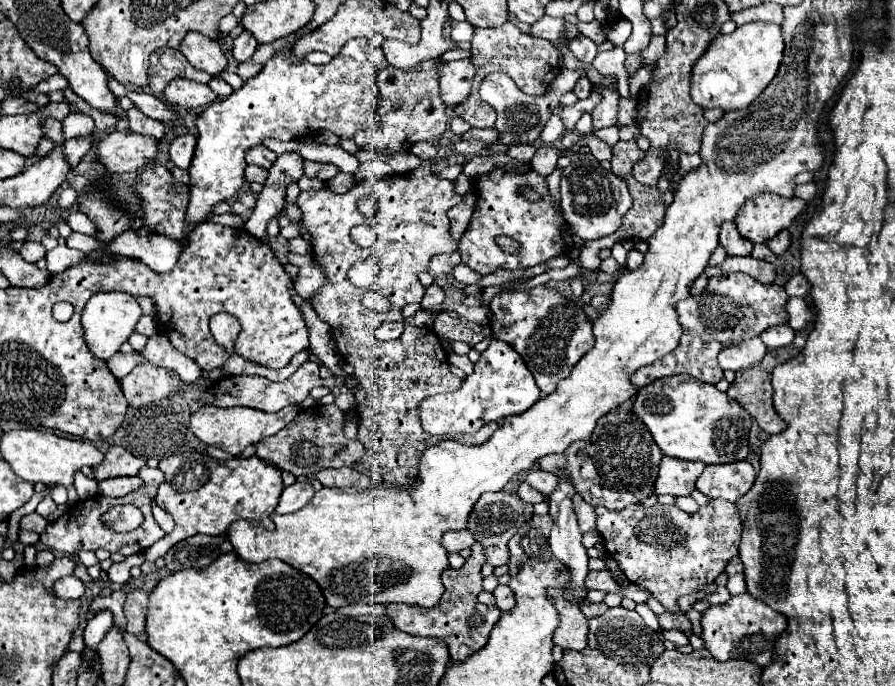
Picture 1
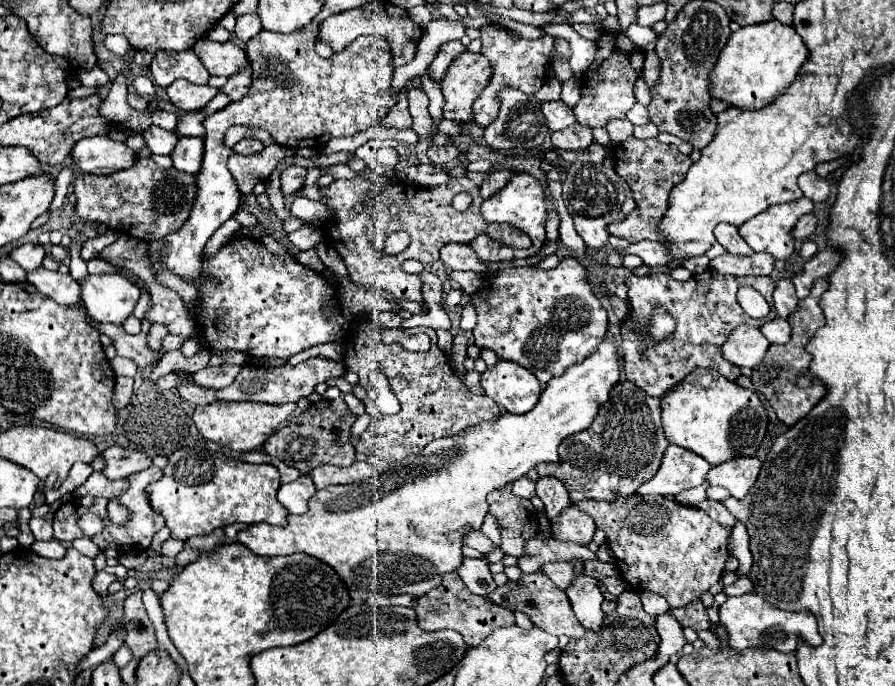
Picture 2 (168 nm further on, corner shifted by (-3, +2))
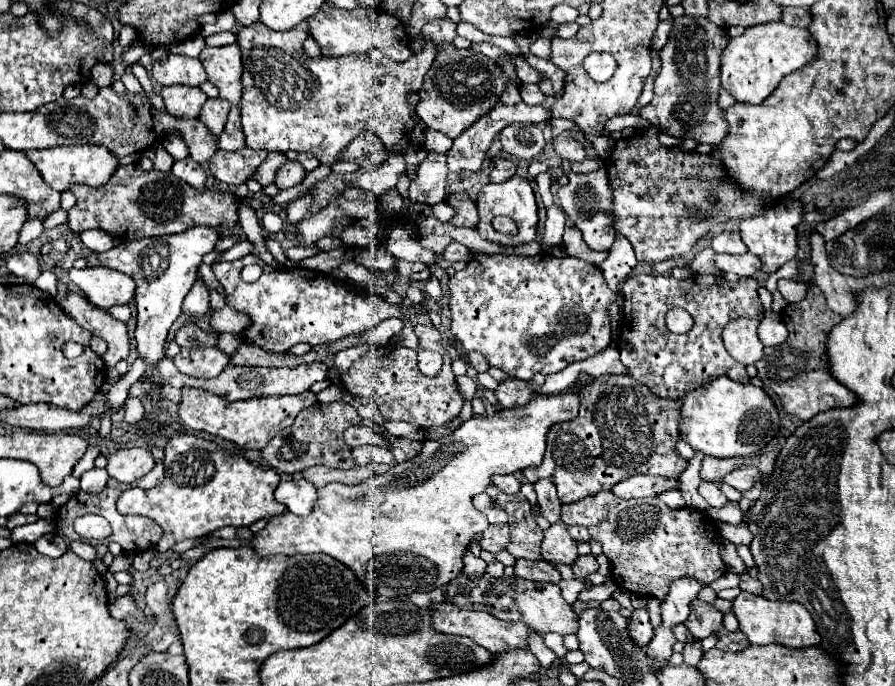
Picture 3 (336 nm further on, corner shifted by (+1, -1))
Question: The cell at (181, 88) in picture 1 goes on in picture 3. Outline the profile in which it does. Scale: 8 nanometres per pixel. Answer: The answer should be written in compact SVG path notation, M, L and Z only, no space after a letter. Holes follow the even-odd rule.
M165 86L161 90L165 110L175 118L199 118L199 112L207 100L201 88L191 86Z

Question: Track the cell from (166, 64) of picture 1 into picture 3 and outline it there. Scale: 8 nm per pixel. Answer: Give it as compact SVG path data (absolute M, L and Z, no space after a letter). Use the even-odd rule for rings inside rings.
M167 54L165 58L153 62L153 78L163 86L173 84L187 84L187 86L199 86L207 80L205 68L199 58L179 56L179 54Z

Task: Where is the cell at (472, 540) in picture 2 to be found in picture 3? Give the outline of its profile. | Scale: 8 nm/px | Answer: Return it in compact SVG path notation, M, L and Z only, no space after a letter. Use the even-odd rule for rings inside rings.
M509 524L503 526L489 526L483 534L481 534L481 548L489 550L489 552L501 552L505 550L509 544Z

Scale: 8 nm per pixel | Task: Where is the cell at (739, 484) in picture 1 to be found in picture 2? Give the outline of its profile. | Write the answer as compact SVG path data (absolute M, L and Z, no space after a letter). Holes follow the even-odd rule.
M735 457L721 465L713 465L707 473L707 483L711 487L727 489L735 499L743 499L751 485L755 483L761 469L761 461L755 457Z

